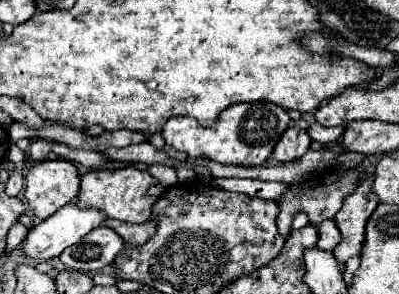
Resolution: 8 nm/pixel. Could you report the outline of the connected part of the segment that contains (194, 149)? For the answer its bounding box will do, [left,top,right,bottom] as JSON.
[161,101,291,165]

